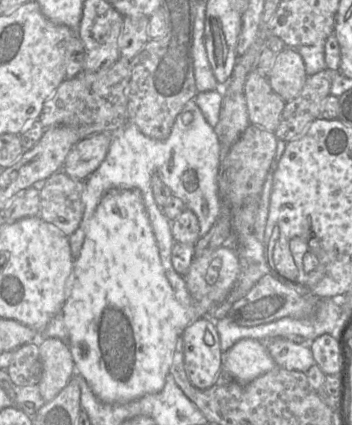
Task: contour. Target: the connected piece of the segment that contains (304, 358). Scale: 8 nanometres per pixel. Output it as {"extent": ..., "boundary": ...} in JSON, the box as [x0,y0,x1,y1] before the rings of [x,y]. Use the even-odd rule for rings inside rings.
{"extent":[265,338,316,373],"boundary":[[[286,338],[269,339],[265,346],[277,367],[306,373],[316,364],[310,348]]]}

